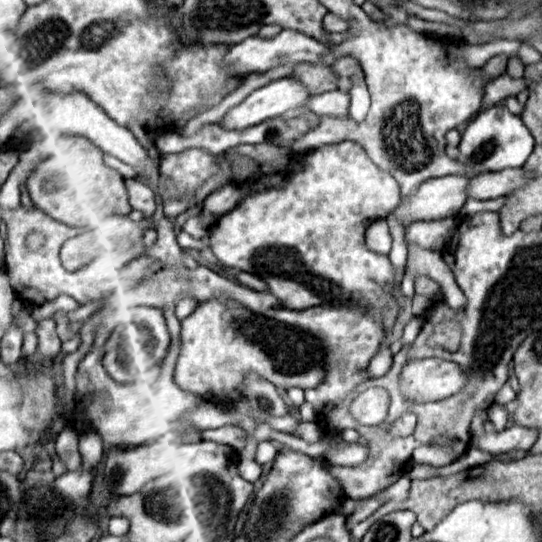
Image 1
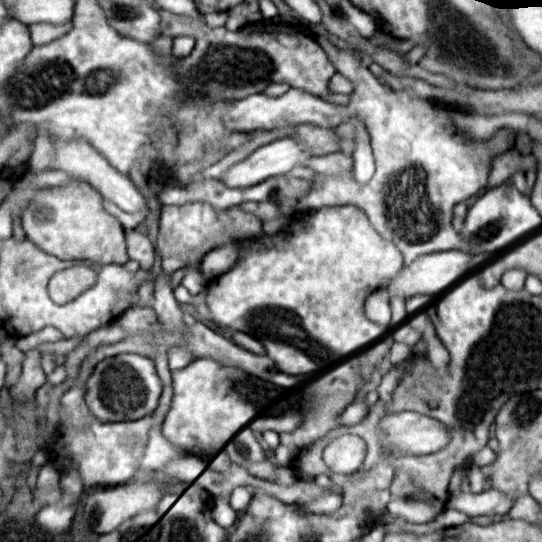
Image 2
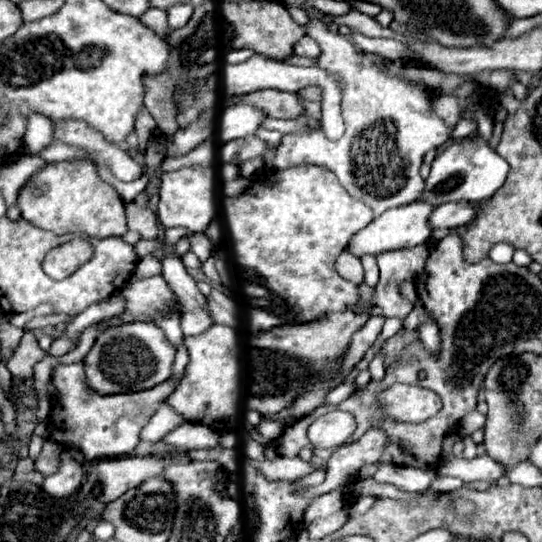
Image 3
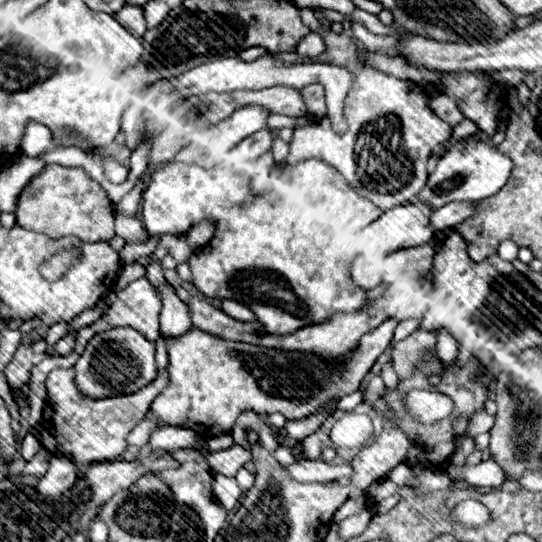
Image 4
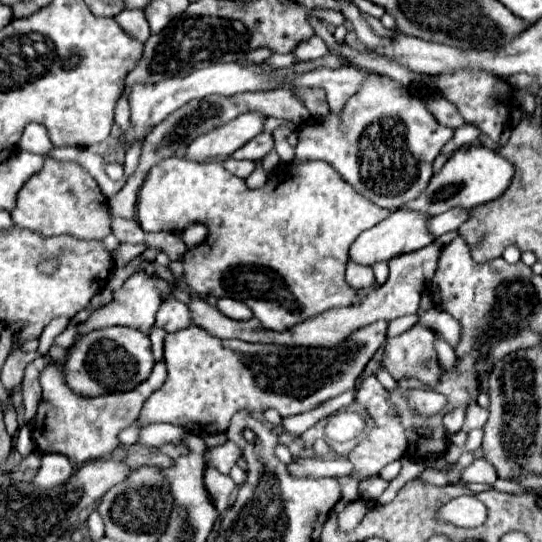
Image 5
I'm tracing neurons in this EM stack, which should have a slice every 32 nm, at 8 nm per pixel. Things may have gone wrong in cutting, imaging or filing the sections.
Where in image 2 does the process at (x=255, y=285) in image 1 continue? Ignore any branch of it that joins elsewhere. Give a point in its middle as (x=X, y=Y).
(x=246, y=342)

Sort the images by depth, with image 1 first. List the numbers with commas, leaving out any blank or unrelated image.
1, 2, 3, 4, 5

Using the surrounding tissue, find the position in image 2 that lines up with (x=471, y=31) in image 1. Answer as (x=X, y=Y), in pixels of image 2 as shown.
(x=478, y=100)

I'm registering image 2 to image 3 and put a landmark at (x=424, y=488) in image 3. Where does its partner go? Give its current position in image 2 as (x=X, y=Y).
(x=431, y=521)

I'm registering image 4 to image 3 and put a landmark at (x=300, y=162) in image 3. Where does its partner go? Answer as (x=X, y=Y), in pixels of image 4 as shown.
(x=308, y=159)

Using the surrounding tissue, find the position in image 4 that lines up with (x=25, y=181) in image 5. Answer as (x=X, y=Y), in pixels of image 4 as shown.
(x=29, y=184)

